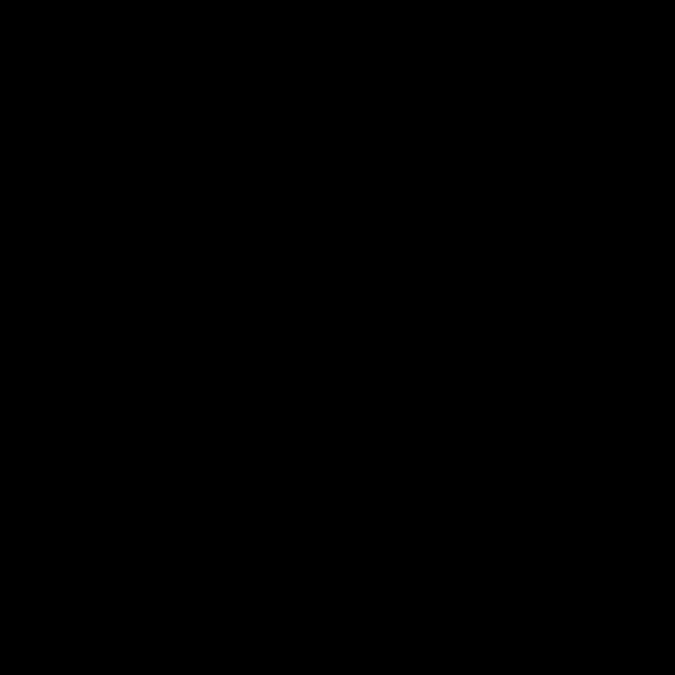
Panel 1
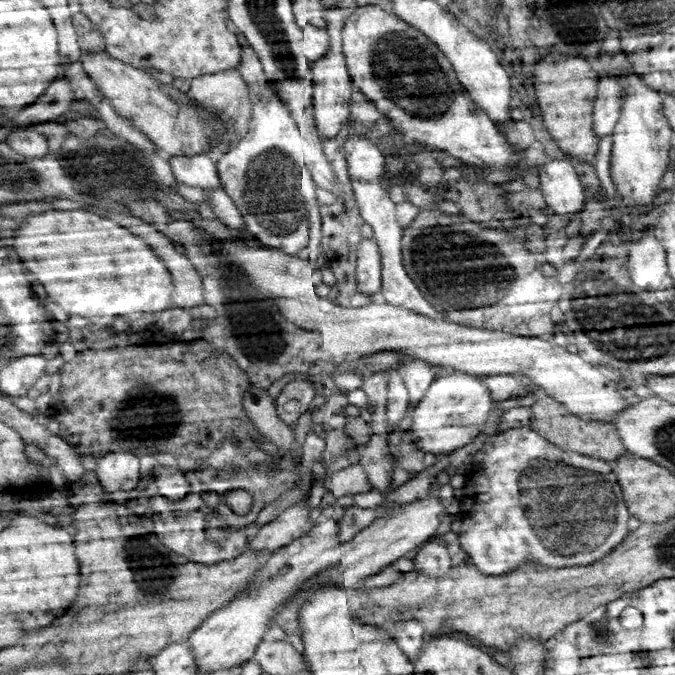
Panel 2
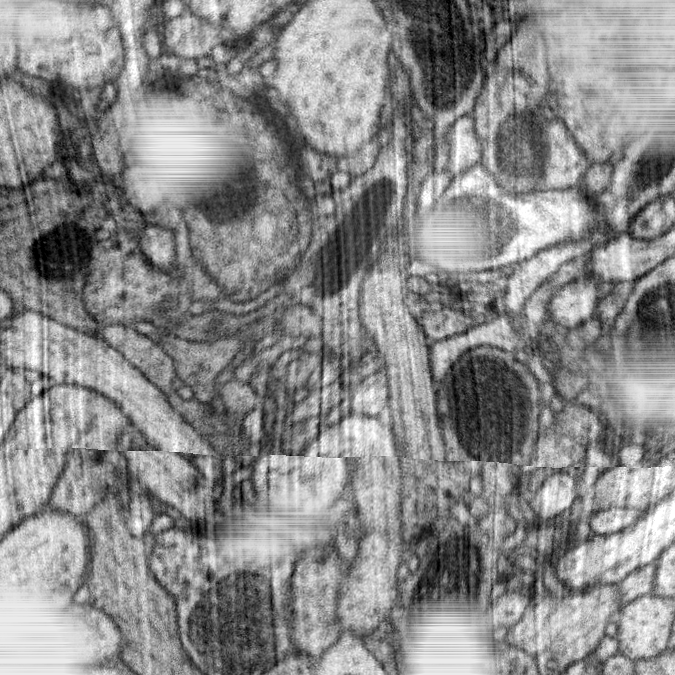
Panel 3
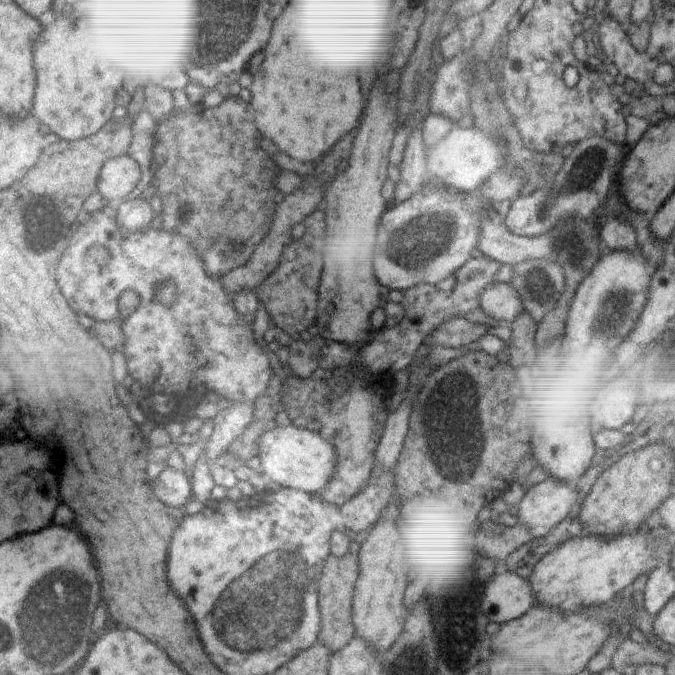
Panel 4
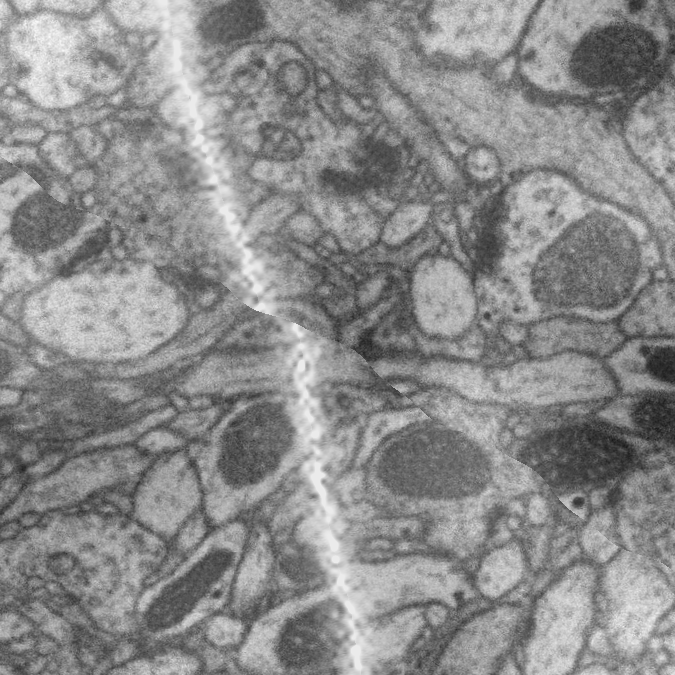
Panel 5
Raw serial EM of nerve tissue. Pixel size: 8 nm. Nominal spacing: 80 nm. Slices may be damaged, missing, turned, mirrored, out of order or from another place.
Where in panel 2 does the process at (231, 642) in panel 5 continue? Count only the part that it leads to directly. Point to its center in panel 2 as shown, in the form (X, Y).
(313, 44)

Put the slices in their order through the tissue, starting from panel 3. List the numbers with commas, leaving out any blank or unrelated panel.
3, 2, 5, 4

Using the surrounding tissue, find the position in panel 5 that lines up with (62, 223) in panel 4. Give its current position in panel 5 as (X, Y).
(218, 38)

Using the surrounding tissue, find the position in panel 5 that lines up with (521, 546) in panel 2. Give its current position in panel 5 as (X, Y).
(563, 212)

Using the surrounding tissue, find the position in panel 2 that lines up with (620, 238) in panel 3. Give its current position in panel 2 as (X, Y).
(312, 75)

